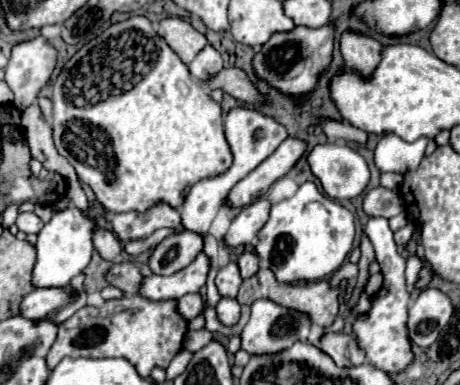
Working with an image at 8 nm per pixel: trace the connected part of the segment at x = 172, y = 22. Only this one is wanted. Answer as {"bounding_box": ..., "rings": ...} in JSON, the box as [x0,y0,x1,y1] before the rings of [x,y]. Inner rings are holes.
{"bounding_box":[158,17,206,65],"rings":[[[166,17],[158,23],[158,35],[172,47],[172,51],[188,65],[204,47],[206,39],[188,21],[180,17]]]}

